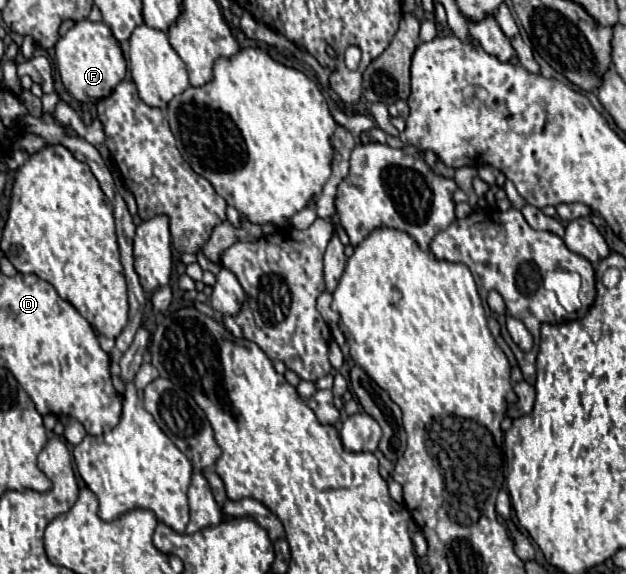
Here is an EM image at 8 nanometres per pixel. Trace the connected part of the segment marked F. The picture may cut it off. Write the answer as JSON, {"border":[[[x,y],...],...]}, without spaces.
{"border":[[[90,19],[78,21],[64,37],[60,37],[56,43],[56,67],[68,93],[82,103],[104,99],[126,75],[126,61],[112,29],[106,23],[92,23]]]}

